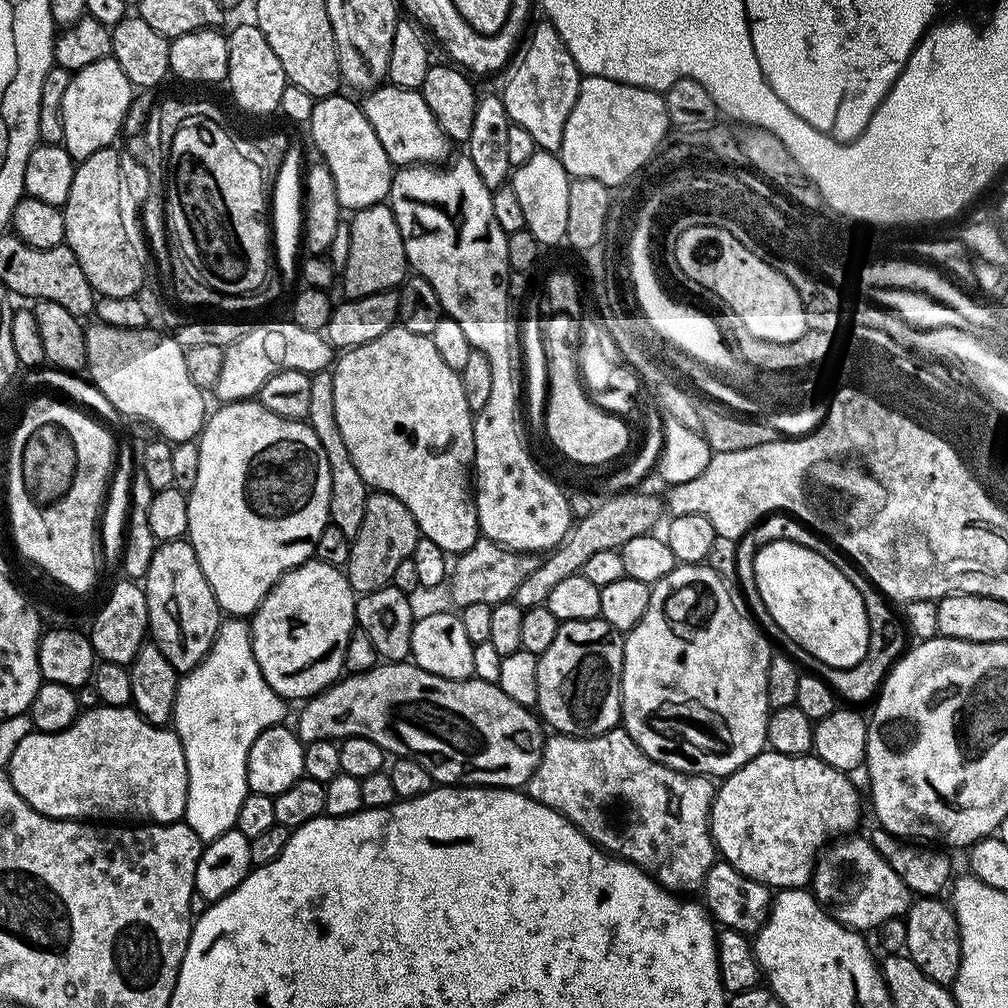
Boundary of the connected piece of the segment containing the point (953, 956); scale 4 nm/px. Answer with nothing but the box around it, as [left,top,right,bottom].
[903,896,962,986]

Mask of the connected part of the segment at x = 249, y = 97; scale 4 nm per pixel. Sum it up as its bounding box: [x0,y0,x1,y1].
[226,22,289,116]

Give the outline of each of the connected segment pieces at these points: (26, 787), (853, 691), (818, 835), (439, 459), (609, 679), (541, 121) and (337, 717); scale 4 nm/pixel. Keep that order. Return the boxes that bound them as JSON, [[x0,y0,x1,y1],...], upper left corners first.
[[7,706,188,824],[736,514,906,702],[712,750,860,890],[331,326,481,554],[535,618,624,737],[502,22,581,153],[294,662,546,790]]

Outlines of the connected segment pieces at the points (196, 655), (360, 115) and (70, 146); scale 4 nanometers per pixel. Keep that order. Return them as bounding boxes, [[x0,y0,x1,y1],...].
[[142,539,222,673],[311,94,394,210],[62,59,134,162]]

